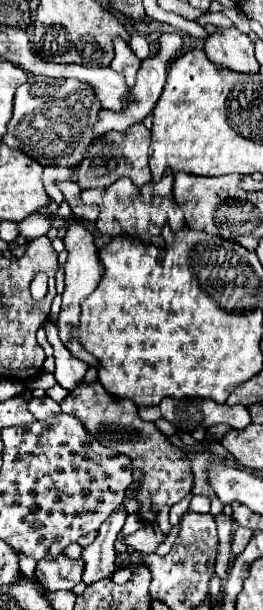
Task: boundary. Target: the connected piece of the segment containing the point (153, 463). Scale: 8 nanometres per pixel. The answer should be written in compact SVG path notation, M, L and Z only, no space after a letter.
M98 381L72 389L68 397L60 401L60 407L64 413L74 413L76 417L80 417L80 421L94 435L94 439L134 459L134 479L142 479L136 495L136 499L140 501L138 515L144 521L158 523L160 529L168 533L172 529L172 525L168 523L168 511L174 503L178 503L190 493L192 485L192 473L186 455L178 447L174 447L166 439L166 435L156 429L154 423L146 423L138 417L134 401L114 399L110 393L106 393L106 389L102 389Z

